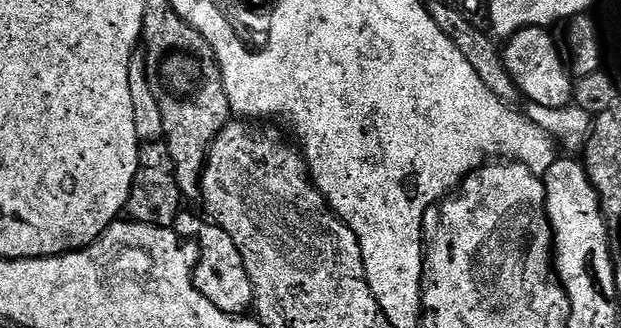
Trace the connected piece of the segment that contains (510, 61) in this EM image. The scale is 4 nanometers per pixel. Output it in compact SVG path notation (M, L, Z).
M547 28L520 29L513 37L507 38L503 54L504 65L510 71L517 90L523 96L525 93L529 102L543 107L562 108L573 100L573 74L556 50L555 36Z

